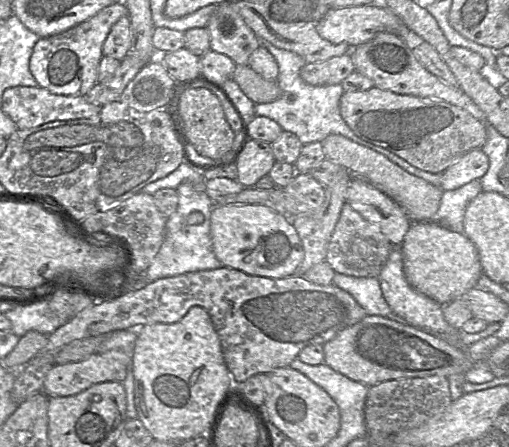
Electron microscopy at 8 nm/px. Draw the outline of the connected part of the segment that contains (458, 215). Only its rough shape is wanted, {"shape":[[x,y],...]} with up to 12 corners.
{"shape":[[479,179],[442,192],[432,220],[464,233],[468,204],[480,193]]}

